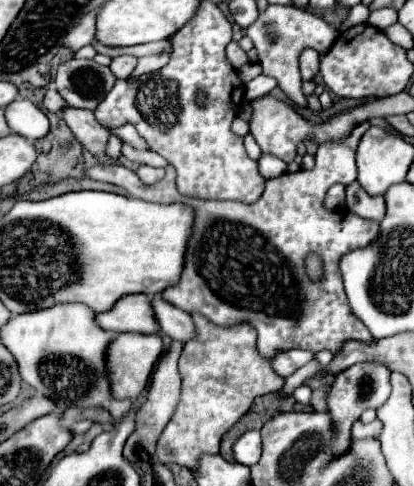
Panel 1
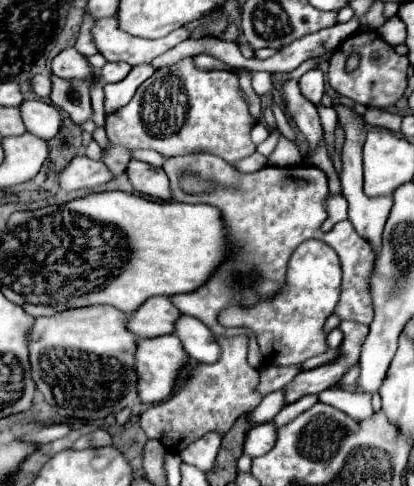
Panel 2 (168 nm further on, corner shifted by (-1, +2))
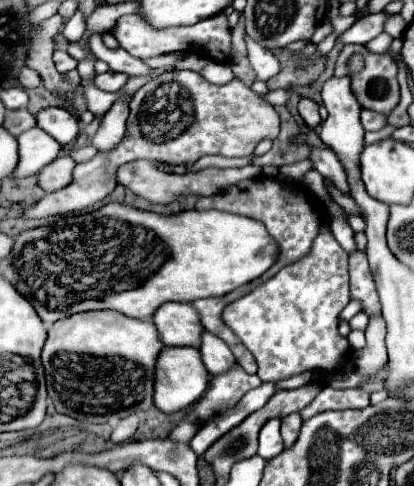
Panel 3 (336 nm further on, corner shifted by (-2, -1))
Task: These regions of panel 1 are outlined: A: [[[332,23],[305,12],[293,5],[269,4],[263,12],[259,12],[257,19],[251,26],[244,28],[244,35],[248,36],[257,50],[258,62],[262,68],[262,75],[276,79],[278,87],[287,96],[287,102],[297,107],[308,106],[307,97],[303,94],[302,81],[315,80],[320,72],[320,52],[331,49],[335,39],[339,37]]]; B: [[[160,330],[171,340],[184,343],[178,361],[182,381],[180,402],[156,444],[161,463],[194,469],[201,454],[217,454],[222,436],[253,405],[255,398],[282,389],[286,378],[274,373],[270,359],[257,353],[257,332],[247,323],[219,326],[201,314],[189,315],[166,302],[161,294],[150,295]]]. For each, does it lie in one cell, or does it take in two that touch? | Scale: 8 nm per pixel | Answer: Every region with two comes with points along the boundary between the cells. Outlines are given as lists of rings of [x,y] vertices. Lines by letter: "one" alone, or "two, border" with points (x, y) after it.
A: two, border (319, 52), (312, 48), (306, 48), (299, 55), (299, 74), (302, 80)
B: two, border (192, 315), (196, 335), (192, 340), (183, 342)

